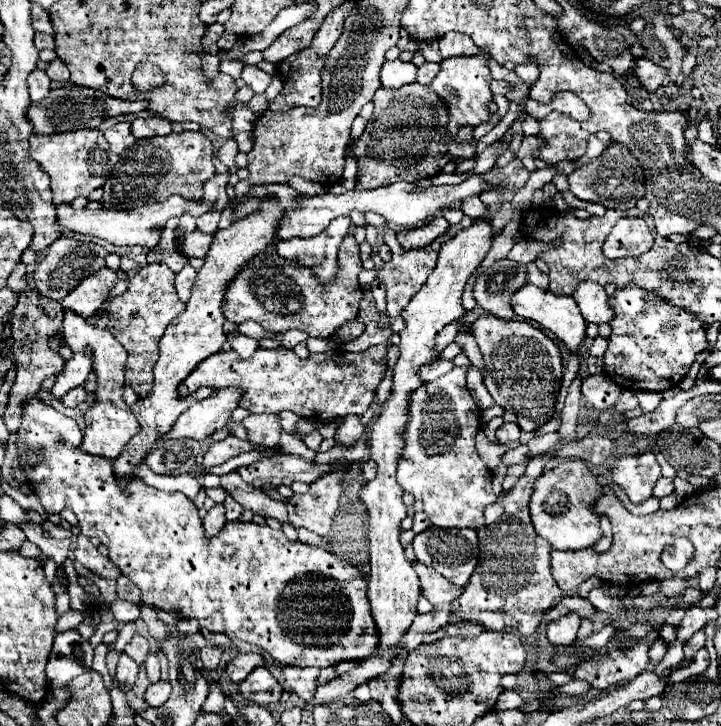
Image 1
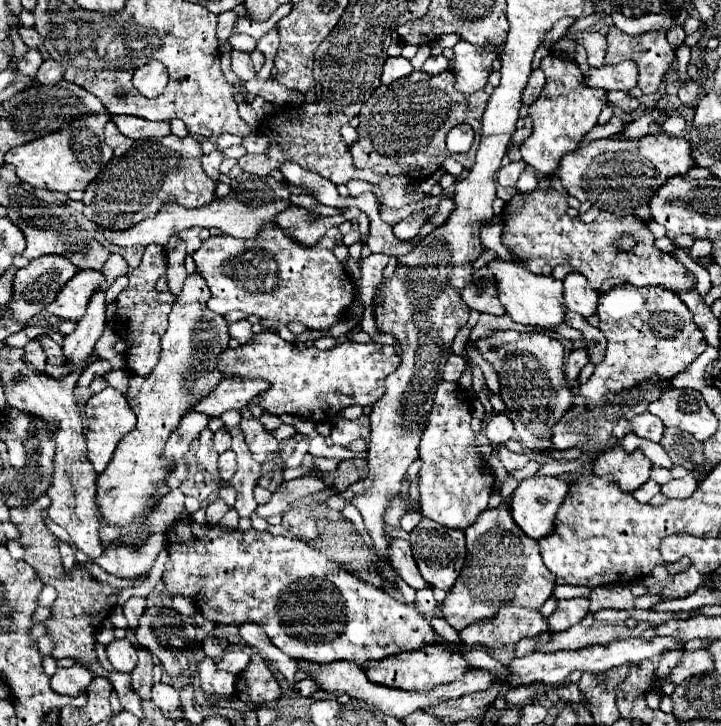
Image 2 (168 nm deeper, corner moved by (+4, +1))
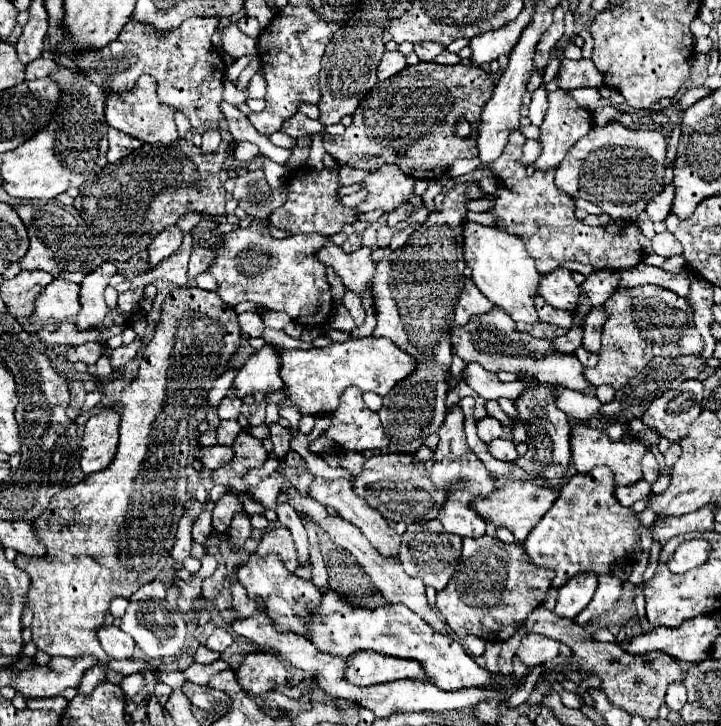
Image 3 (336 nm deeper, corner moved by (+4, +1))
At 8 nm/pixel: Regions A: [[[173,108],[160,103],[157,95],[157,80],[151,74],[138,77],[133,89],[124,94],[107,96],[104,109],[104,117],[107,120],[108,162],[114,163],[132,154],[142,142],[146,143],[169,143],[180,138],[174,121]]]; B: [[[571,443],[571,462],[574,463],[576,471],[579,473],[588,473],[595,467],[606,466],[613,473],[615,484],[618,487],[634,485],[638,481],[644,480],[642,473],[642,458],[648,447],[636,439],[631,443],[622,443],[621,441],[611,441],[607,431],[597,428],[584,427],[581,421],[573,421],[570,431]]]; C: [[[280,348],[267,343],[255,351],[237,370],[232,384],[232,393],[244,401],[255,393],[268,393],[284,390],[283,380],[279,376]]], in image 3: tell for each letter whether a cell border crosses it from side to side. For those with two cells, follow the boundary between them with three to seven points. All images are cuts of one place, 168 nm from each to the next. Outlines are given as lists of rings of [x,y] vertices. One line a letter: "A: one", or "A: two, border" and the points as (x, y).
A: two, border (108, 127), (117, 128), (142, 141)
B: one
C: one

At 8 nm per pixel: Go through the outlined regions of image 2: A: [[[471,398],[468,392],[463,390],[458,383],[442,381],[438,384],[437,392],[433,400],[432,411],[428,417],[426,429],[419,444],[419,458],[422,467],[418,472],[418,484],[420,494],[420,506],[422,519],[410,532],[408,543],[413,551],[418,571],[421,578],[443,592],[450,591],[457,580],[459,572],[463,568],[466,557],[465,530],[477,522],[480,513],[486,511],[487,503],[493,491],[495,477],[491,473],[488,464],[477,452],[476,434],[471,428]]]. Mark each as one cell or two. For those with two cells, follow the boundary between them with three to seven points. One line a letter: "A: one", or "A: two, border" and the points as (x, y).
A: two, border (422, 516), (427, 516), (434, 522), (438, 522), (448, 528), (463, 531)

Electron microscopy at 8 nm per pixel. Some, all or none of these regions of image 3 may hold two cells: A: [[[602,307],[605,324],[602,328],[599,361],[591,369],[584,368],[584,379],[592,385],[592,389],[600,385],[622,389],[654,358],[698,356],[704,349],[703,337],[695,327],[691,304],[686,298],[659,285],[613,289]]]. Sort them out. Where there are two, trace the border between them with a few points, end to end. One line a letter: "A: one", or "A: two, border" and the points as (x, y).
A: one

